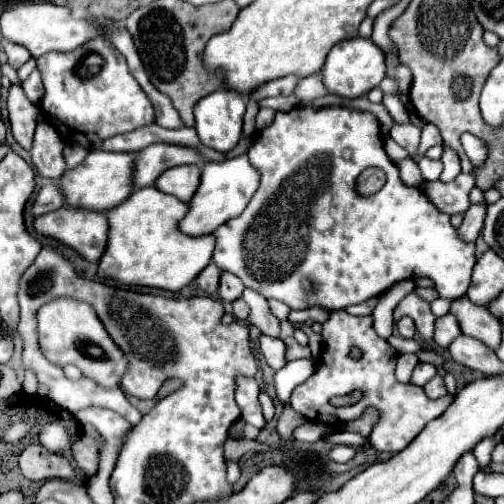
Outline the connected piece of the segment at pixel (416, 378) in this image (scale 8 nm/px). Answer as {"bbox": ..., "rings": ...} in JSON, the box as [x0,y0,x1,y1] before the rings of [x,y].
{"bbox":[411,364,437,386],"rings":[[[417,364],[417,368],[413,370],[413,376],[411,376],[411,384],[415,386],[423,386],[427,380],[431,380],[435,376],[437,368],[433,364]]]}

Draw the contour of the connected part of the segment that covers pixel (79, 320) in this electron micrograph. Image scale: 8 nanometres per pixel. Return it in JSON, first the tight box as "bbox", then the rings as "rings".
{"bbox":[37,298,129,390],"rings":[[[59,298],[41,306],[41,310],[37,312],[37,322],[39,344],[49,362],[57,366],[75,364],[83,372],[83,376],[91,378],[101,388],[113,390],[121,386],[123,374],[129,368],[129,360],[125,358],[125,352],[109,338],[103,322],[97,318],[97,312],[89,304],[75,302],[71,298]]]}

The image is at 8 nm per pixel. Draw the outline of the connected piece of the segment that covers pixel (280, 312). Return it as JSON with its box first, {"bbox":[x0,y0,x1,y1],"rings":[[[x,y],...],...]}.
{"bbox":[269,300,291,320],"rings":[[[269,300],[269,308],[271,308],[273,316],[279,318],[279,320],[287,320],[287,314],[289,314],[289,310],[291,310],[287,304],[283,304],[283,302],[279,302],[279,300]]]}

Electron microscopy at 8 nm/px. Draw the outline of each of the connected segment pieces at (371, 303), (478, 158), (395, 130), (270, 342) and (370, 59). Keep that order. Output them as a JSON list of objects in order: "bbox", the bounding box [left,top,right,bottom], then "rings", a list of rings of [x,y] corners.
[{"bbox":[347,298,377,316],"rings":[[[371,298],[371,300],[365,300],[363,304],[349,306],[349,308],[347,308],[347,312],[349,312],[349,314],[355,314],[355,316],[367,316],[367,314],[371,314],[371,312],[373,312],[375,304],[377,304],[377,298]]]},{"bbox":[461,134,487,164],"rings":[[[463,134],[461,136],[461,144],[463,144],[463,148],[465,148],[465,154],[469,156],[469,160],[475,164],[483,164],[483,160],[485,160],[485,156],[487,156],[487,148],[485,148],[485,144],[479,140],[479,138],[475,138],[473,134]]]},{"bbox":[389,124,421,158],"rings":[[[395,124],[389,132],[389,136],[401,144],[411,158],[417,156],[417,148],[419,148],[419,138],[421,138],[421,128],[415,124]]]},{"bbox":[259,336,287,370],"rings":[[[261,336],[259,340],[259,348],[267,360],[267,364],[273,368],[273,370],[281,370],[287,360],[285,360],[285,342],[279,340],[279,338],[269,338],[269,336]]]},{"bbox":[321,36,385,98],"rings":[[[357,36],[351,40],[341,40],[329,52],[321,76],[331,94],[343,98],[359,98],[371,88],[379,86],[379,82],[385,78],[385,52],[371,38]]]}]

